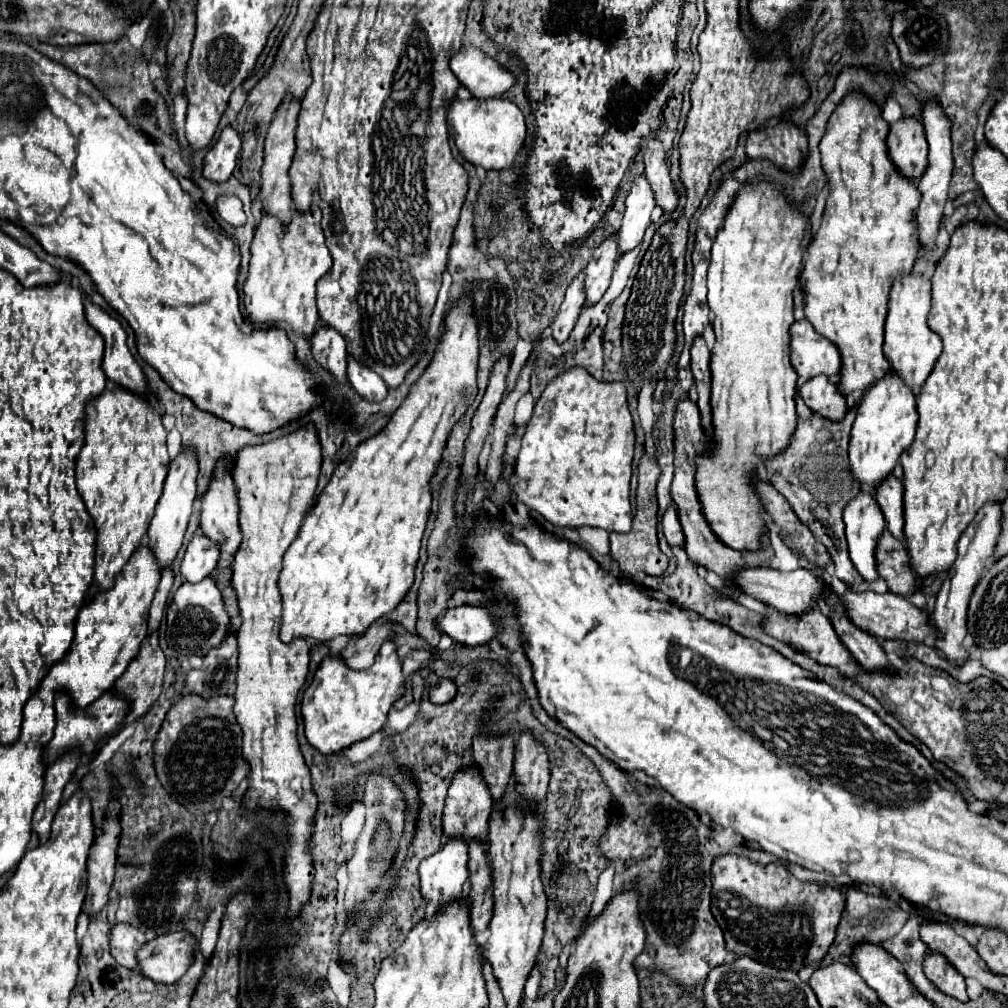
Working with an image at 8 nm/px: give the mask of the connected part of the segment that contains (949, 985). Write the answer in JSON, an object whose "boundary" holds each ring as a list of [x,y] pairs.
{"boundary":[[[932,952],[930,958],[924,960],[924,974],[946,996],[950,996],[950,998],[954,998],[958,1002],[966,1002],[968,1000],[964,978],[940,954]]]}

